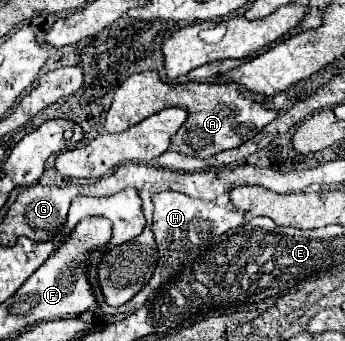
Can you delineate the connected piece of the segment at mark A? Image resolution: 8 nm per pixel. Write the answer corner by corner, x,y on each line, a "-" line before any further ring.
145,70
131,74
115,92
113,104
107,112
105,130
107,132
123,132
129,126
149,118
153,112
159,112
167,106
185,106
189,110
189,120
179,128
173,136
173,150
185,156
209,158
217,152
231,150
251,140
257,132
261,132
273,118
277,118
275,110
265,108
251,96
239,90
235,82
229,84
207,84
207,82
165,82
159,78
157,70

